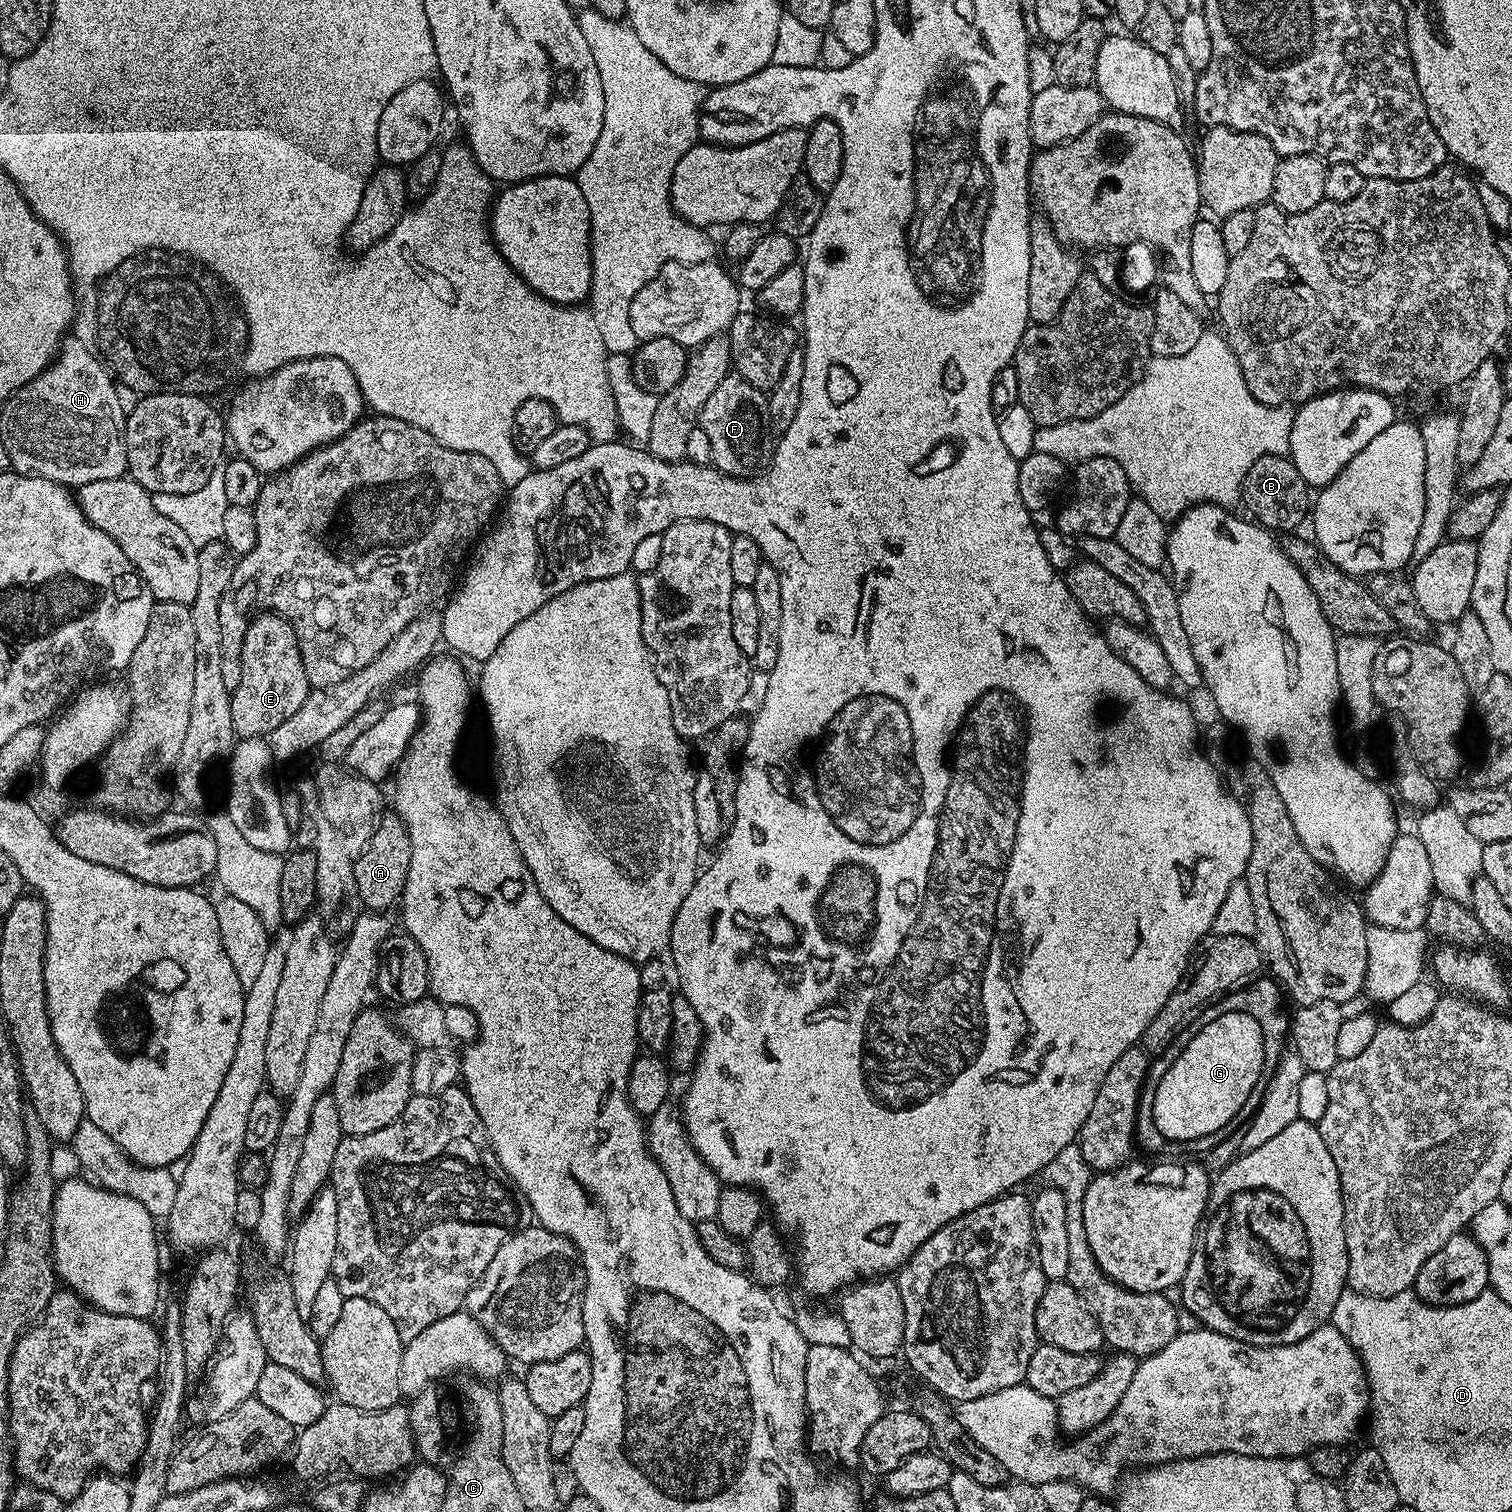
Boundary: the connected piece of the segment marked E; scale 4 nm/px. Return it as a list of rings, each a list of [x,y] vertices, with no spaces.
[[[264,610],[250,620],[242,642],[241,670],[241,684],[231,691],[230,702],[232,730],[240,738],[267,737],[298,712],[310,691],[294,626],[274,612]]]

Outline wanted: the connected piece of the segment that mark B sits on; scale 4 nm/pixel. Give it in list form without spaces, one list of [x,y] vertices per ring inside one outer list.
[[[1287,455],[1263,456],[1246,470],[1246,478],[1240,487],[1243,507],[1248,507],[1247,515],[1262,528],[1276,534],[1288,534],[1310,516],[1310,489],[1308,483],[1298,474]]]

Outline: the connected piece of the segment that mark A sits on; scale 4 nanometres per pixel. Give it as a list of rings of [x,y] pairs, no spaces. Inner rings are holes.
[[[389,814],[389,816],[381,815],[379,817],[377,826],[375,831],[372,832],[372,838],[368,842],[367,845],[362,849],[362,851],[355,857],[355,864],[353,866],[354,878],[357,880],[357,894],[359,903],[364,903],[363,906],[367,911],[370,912],[377,912],[377,913],[387,913],[390,908],[394,907],[396,904],[399,905],[401,903],[403,894],[404,894],[404,887],[406,886],[406,874],[410,870],[410,854],[412,853],[412,843],[410,842],[410,834],[406,830],[406,826],[403,822],[401,822],[400,817],[395,814]]]

